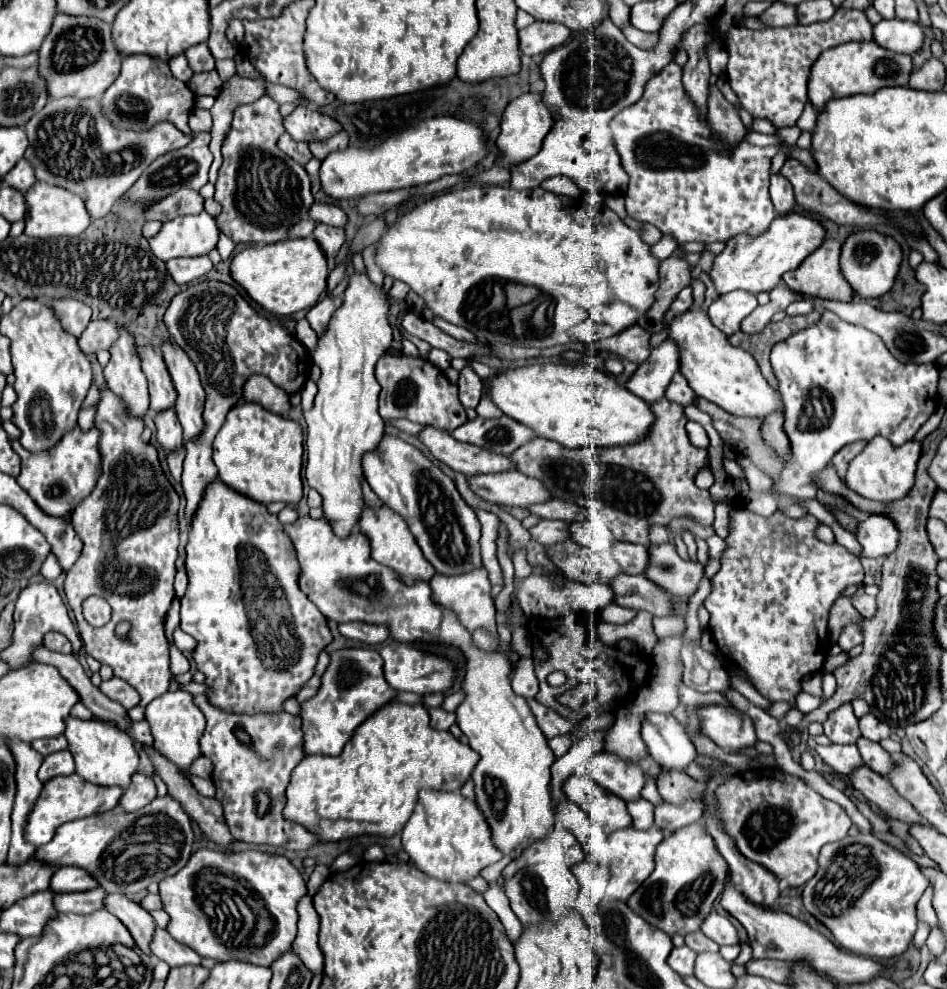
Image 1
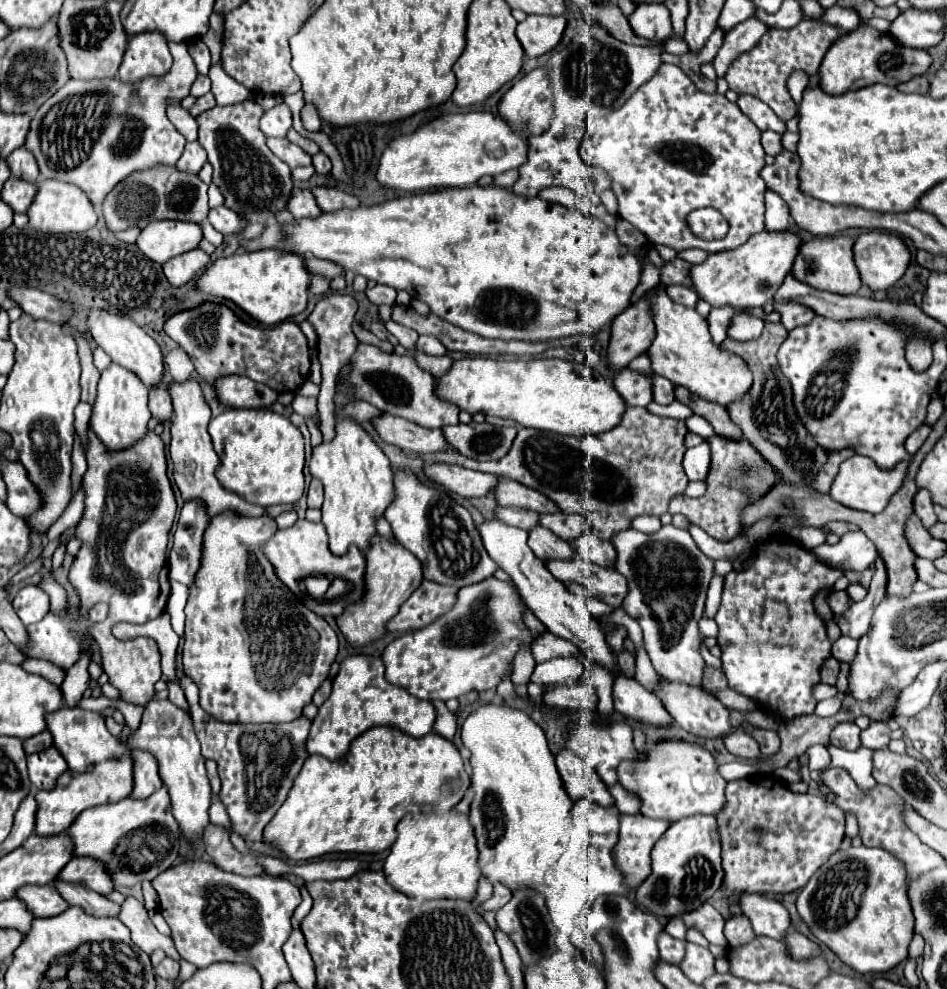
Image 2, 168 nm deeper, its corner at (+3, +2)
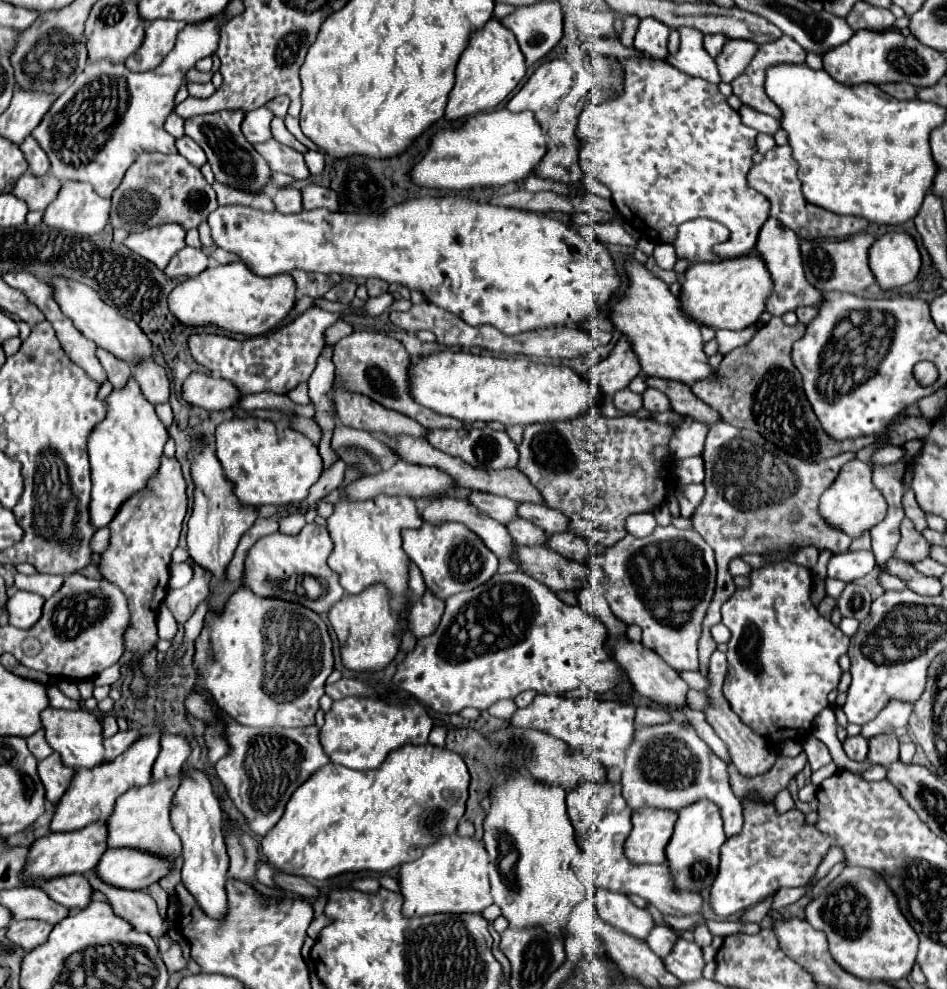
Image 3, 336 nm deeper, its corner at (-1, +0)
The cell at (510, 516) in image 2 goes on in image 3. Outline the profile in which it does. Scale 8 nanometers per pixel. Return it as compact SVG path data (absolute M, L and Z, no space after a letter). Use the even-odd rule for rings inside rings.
M471 492L467 498L475 508L479 508L483 514L499 520L501 524L511 522L517 518L517 502L507 500L503 496L487 494L487 492Z

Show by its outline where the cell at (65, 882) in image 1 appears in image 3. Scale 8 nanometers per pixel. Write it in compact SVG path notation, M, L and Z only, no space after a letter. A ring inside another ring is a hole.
M109 848L95 872L107 882L127 890L145 890L173 870L173 860L155 860L135 848Z

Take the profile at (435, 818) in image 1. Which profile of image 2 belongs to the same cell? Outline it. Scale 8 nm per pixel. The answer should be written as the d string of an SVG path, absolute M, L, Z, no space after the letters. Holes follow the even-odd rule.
M443 812L443 814L407 814L397 826L397 840L391 846L391 854L385 860L383 872L393 888L407 896L423 900L433 898L461 898L471 900L477 890L479 852L467 814Z

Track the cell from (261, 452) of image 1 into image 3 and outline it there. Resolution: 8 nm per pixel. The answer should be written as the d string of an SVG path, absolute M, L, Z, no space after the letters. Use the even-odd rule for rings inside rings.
M227 420L217 428L217 458L223 466L225 478L233 484L233 492L241 504L261 506L261 504L293 504L307 498L309 488L319 480L323 472L323 462L317 452L317 446L297 430L285 428L277 430L269 420Z

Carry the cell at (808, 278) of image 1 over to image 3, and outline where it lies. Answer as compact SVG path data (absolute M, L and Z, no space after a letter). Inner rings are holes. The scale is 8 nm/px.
M859 232L845 240L815 240L801 244L801 256L805 266L807 280L821 292L837 290L859 294L875 284L875 276L869 268L869 248L875 242L875 236L869 232Z

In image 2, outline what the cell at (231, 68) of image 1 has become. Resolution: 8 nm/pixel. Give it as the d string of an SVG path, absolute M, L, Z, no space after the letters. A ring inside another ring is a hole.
M217 62L211 66L209 70L209 78L213 82L213 88L211 92L215 94L215 100L217 104L237 104L237 102L243 102L247 98L251 98L251 92L241 86L239 82L235 82L225 70L223 70L223 64Z

